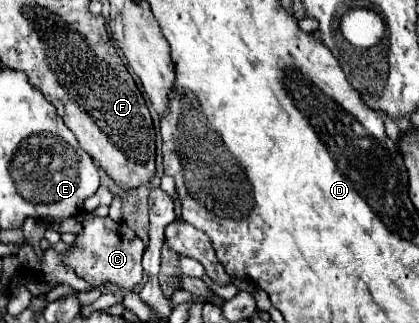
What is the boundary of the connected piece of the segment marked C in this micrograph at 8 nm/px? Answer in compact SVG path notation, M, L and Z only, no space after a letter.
M92 217L84 221L84 227L76 235L76 241L70 245L68 251L62 253L62 261L92 287L102 287L104 283L112 283L126 291L132 291L138 287L144 275L140 263L143 254L142 239L128 225L120 221L112 221L110 217Z

